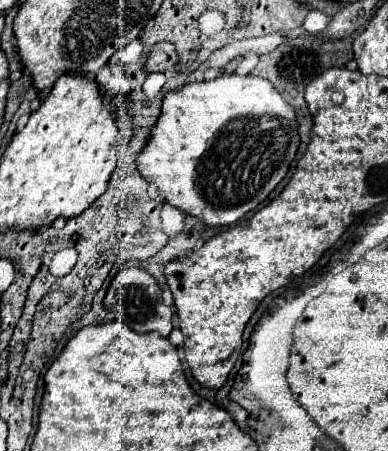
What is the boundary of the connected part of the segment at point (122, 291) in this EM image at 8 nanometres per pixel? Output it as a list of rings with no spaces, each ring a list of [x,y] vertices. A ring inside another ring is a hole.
[[[139,268],[121,270],[115,276],[113,284],[109,286],[103,304],[113,320],[125,322],[125,326],[129,326],[133,332],[139,332],[139,334],[157,332],[163,338],[167,338],[173,330],[173,308],[161,300],[161,290],[155,278],[145,270],[139,270]]]

